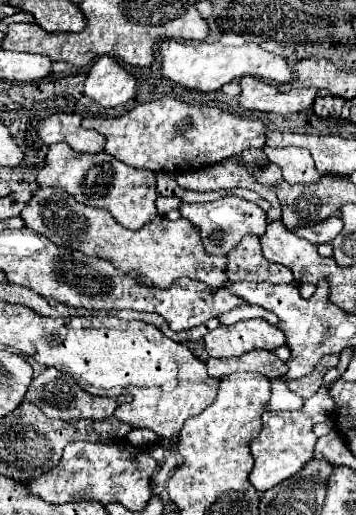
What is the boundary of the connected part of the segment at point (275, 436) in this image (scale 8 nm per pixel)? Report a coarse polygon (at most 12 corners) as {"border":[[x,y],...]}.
{"border":[[331,383],[297,411],[266,411],[249,481],[267,491],[295,475],[331,419]]}

